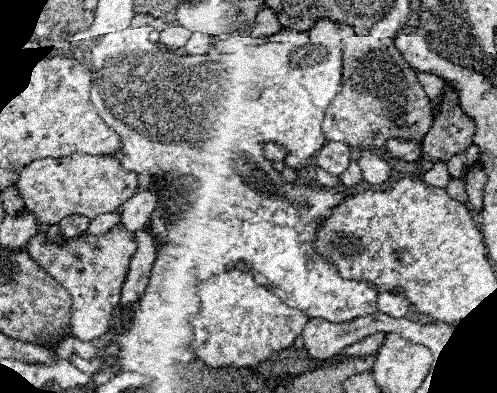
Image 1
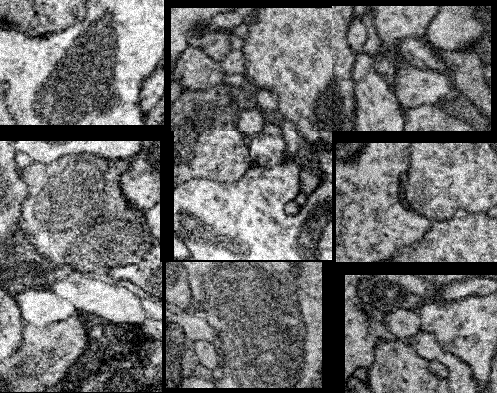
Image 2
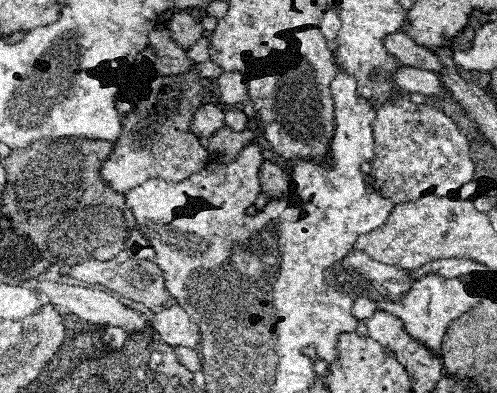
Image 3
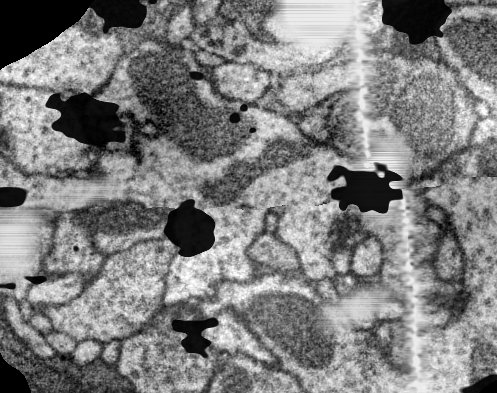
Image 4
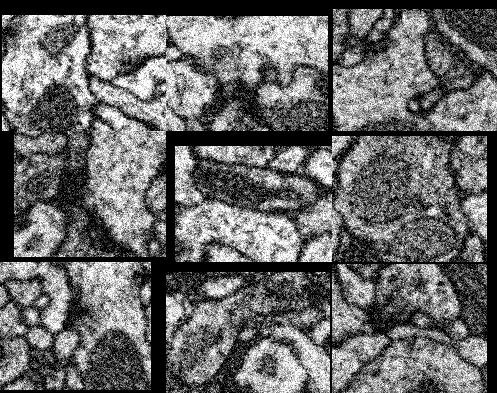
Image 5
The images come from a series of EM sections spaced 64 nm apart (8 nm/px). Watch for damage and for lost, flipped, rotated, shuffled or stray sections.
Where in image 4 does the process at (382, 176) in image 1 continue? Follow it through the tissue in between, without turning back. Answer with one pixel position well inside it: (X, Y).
(366, 259)

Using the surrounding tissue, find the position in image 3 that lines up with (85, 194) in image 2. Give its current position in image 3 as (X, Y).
(58, 182)

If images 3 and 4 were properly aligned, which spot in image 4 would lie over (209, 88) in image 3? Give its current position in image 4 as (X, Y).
(383, 289)

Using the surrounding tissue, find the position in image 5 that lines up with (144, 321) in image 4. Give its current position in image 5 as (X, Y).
(411, 341)

